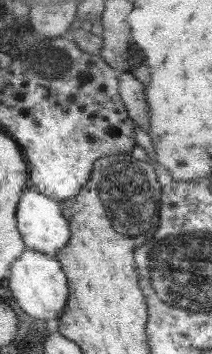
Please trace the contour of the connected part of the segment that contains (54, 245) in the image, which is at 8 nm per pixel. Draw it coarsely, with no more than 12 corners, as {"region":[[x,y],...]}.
{"region":[[24,191],[19,230],[26,247],[58,257],[72,239],[63,205]]}

